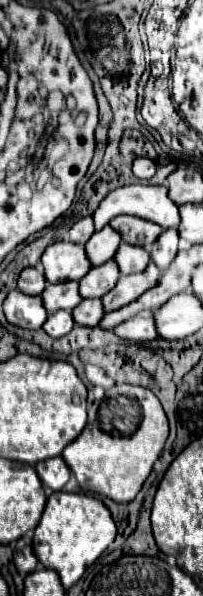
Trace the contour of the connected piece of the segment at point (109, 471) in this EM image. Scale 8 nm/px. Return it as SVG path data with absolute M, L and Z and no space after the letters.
M113 385L105 393L105 399L91 407L85 431L65 447L63 459L83 491L109 497L117 503L129 503L149 477L167 435L167 415L149 389L137 385Z

